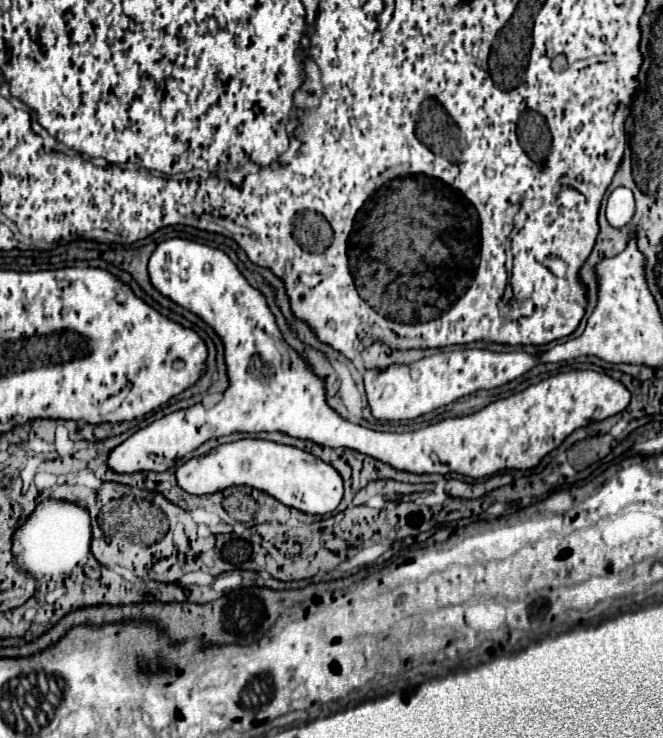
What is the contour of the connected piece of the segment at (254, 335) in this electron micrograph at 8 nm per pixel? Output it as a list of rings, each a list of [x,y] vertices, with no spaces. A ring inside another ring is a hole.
[[[185,238],[165,240],[151,254],[149,276],[151,284],[163,296],[197,314],[219,334],[225,344],[225,364],[231,384],[221,402],[209,410],[195,404],[137,430],[111,452],[109,468],[115,472],[165,472],[175,460],[193,452],[213,436],[279,430],[321,446],[355,448],[405,472],[457,472],[469,478],[485,478],[507,468],[527,470],[537,466],[573,430],[591,424],[597,410],[601,410],[601,420],[605,420],[623,412],[631,402],[631,392],[619,380],[595,370],[571,370],[541,380],[509,398],[491,402],[469,416],[447,418],[401,434],[369,430],[341,418],[327,404],[323,378],[285,342],[265,296],[249,284],[223,250]]]

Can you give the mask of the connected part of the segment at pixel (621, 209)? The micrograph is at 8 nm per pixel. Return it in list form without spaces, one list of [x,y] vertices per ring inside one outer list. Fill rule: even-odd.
[[[615,188],[607,198],[607,208],[605,208],[607,222],[621,228],[629,224],[629,220],[633,218],[633,212],[635,212],[633,192],[629,188]]]

